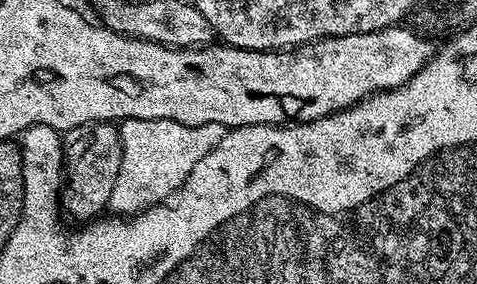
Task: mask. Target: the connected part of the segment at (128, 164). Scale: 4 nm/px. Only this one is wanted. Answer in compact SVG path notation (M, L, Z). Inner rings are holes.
M130 117L120 122L119 130L122 163L107 208L113 215L143 213L153 205L168 202L187 179L191 167L211 152L227 132L225 126L219 123L184 125L172 121L170 125L159 125L159 119Z

